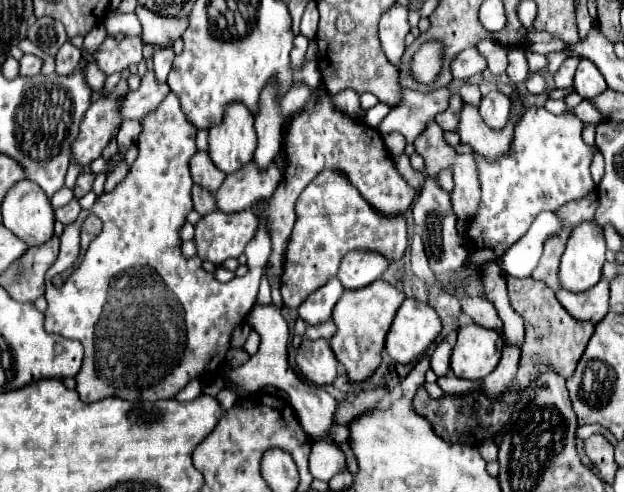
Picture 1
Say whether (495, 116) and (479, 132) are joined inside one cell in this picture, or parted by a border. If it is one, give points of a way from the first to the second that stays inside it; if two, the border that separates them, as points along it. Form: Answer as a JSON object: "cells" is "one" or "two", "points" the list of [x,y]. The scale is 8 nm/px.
{"cells":"two","points":[[479,107],[482,120],[490,128],[503,129],[510,121],[512,98]]}

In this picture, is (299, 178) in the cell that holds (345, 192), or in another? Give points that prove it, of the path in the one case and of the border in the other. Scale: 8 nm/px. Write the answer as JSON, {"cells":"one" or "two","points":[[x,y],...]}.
{"cells":"two","points":[[298,198],[304,191],[304,188],[321,171],[327,169],[340,171],[342,174],[345,174],[347,179],[358,189],[362,198],[364,198]]}

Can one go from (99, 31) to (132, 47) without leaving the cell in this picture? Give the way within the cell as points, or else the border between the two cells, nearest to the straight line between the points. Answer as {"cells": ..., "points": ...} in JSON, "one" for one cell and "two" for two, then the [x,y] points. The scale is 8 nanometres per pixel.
{"cells":"two","points":[[89,55],[93,53],[93,51],[96,51],[96,48],[100,46],[100,44],[102,44],[104,38],[107,36]]}

